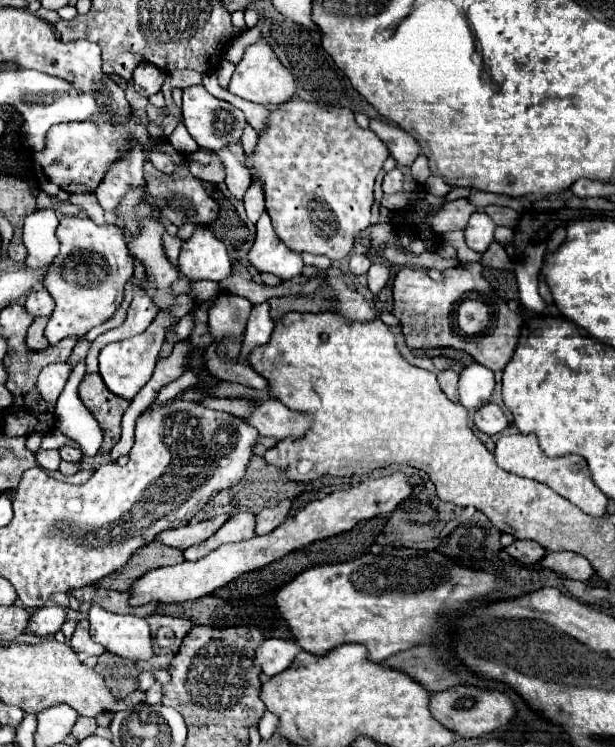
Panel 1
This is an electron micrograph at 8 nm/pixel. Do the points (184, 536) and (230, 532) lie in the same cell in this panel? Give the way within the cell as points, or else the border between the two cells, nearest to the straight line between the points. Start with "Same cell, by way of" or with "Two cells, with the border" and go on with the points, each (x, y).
Two cells, with the border (184, 552), (185, 549), (200, 545), (209, 537), (212, 537), (232, 516)

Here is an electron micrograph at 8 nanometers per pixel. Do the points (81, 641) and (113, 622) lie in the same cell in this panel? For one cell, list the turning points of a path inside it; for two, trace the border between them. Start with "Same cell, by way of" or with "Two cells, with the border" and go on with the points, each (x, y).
Two cells, with the border (88, 628), (91, 637), (93, 638), (93, 641), (95, 641), (95, 643), (98, 643), (99, 645), (102, 645), (106, 650)

